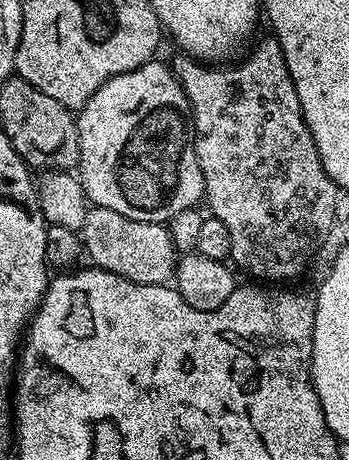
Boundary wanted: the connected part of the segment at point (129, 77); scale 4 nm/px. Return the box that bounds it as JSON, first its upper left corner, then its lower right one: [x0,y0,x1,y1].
[75,58,204,225]

